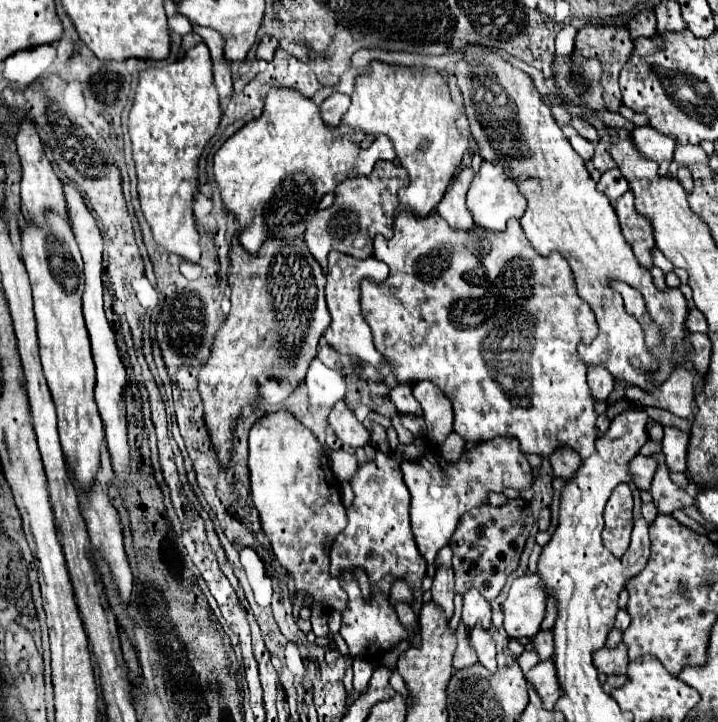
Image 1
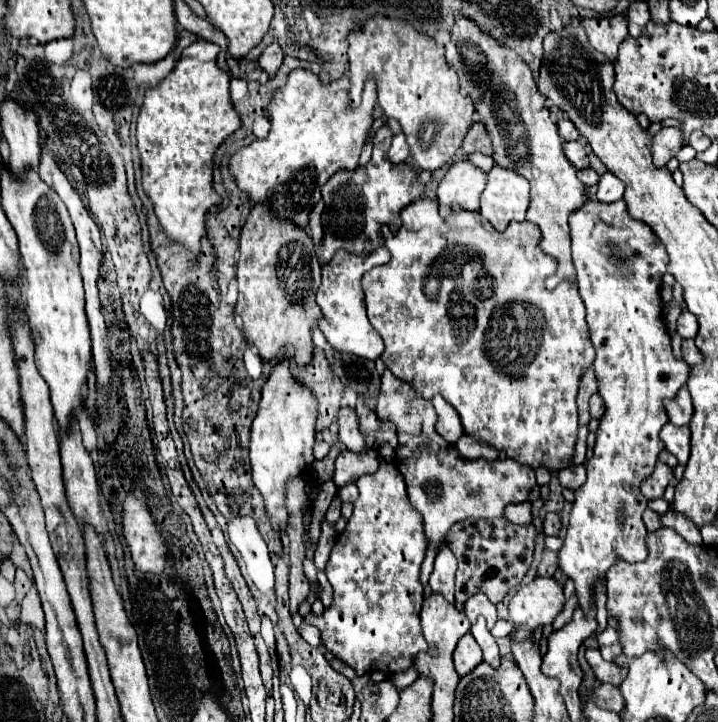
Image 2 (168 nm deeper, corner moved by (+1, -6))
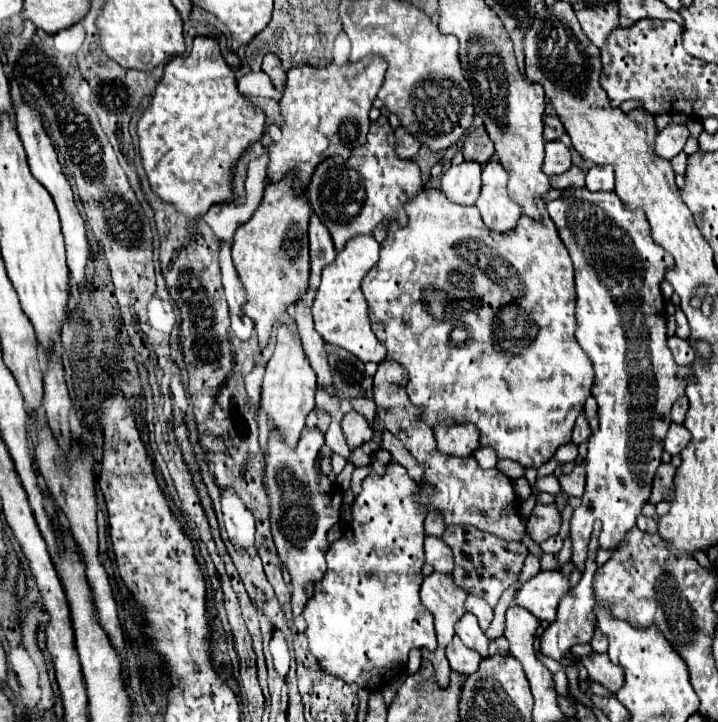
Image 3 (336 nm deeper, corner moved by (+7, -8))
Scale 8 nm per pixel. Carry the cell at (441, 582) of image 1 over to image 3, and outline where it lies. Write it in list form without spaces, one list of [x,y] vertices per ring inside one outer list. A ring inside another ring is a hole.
[[[426,537],[424,549],[426,549],[426,563],[430,563],[434,567],[434,571],[440,571],[444,575],[452,573],[452,569],[454,569],[452,551],[448,551],[448,545],[442,539]]]

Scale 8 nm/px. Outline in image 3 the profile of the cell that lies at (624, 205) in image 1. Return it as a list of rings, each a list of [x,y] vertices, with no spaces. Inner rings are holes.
[[[586,187],[566,189],[564,197],[548,203],[548,213],[574,261],[578,323],[576,339],[594,363],[596,373],[592,395],[598,401],[600,429],[588,439],[586,489],[582,495],[582,505],[574,509],[570,519],[572,563],[582,573],[588,551],[586,547],[596,519],[602,521],[598,549],[606,549],[608,553],[614,553],[624,543],[626,533],[636,525],[636,515],[648,501],[652,477],[660,465],[660,455],[664,451],[662,441],[670,427],[672,403],[684,395],[686,377],[694,375],[694,371],[690,366],[676,365],[666,345],[666,319],[662,317],[664,299],[660,293],[660,283],[664,281],[664,271],[672,267],[672,257],[652,239],[644,213],[624,209],[614,191],[592,193]]]

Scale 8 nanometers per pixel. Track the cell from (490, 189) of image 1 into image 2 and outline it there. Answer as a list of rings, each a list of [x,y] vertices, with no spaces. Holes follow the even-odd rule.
[[[494,165],[488,173],[488,185],[482,193],[480,213],[502,231],[510,221],[524,221],[530,205],[528,181],[514,173],[514,169],[502,169]]]

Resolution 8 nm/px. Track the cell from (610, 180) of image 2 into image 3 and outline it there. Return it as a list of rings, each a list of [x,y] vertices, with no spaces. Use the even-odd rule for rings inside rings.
[[[590,167],[586,173],[586,187],[590,191],[614,191],[612,167]]]

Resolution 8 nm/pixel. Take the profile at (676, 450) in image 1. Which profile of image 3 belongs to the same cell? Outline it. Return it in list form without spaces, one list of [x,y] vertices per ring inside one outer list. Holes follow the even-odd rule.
[[[672,423],[664,439],[664,451],[668,451],[670,455],[680,455],[680,451],[688,445],[688,441],[690,441],[688,429],[684,425]]]

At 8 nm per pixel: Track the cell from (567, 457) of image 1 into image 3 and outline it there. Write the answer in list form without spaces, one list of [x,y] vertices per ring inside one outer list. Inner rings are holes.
[[[576,463],[576,465],[572,467],[572,471],[570,471],[570,473],[562,473],[562,475],[558,477],[558,481],[560,481],[560,487],[562,487],[564,493],[580,497],[580,495],[584,493],[584,483],[586,483],[584,465],[582,465],[582,463]]]

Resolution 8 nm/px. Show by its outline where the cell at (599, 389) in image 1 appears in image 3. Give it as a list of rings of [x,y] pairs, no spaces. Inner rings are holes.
[[[592,395],[586,399],[584,413],[586,413],[586,419],[588,419],[588,423],[590,423],[590,429],[596,431],[596,429],[598,429],[598,405],[596,405],[596,399],[594,399]]]

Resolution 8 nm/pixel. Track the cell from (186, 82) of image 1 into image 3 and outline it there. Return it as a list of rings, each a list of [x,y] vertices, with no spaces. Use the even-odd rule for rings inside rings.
[[[196,37],[194,39],[194,47],[190,51],[188,57],[174,57],[172,61],[166,63],[164,67],[164,77],[160,79],[154,95],[152,95],[152,101],[150,105],[142,111],[142,117],[138,121],[138,147],[140,147],[140,157],[142,157],[142,165],[144,165],[144,171],[146,171],[146,177],[148,177],[148,183],[150,183],[150,189],[160,197],[162,203],[168,203],[168,205],[174,205],[174,209],[178,213],[184,213],[188,219],[198,219],[200,215],[204,215],[212,205],[218,205],[218,203],[226,203],[232,199],[232,177],[230,177],[230,169],[232,165],[238,161],[240,153],[254,141],[260,139],[262,131],[264,131],[264,123],[266,123],[266,117],[264,117],[264,111],[260,113],[260,107],[254,107],[250,101],[246,101],[238,89],[236,89],[236,77],[234,77],[234,71],[226,65],[226,61],[222,59],[220,55],[220,47],[216,43],[216,39],[210,39],[210,37]]]

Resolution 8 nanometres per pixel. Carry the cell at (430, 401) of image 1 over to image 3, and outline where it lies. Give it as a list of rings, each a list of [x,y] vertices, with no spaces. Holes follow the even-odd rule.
[[[470,423],[464,425],[434,425],[434,437],[438,443],[438,449],[446,455],[458,455],[468,457],[474,449],[478,449],[478,431]]]

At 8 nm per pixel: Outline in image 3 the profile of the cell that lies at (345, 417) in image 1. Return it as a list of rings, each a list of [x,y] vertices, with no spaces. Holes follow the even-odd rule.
[[[348,411],[342,417],[342,431],[344,431],[346,443],[352,451],[372,439],[372,429],[370,429],[368,421],[356,411]]]

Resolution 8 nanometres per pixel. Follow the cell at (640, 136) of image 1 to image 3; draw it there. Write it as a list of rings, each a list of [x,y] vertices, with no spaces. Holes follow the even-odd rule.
[[[668,123],[662,131],[658,131],[658,135],[654,139],[654,155],[670,161],[672,157],[676,157],[684,149],[686,139],[688,139],[686,125]]]

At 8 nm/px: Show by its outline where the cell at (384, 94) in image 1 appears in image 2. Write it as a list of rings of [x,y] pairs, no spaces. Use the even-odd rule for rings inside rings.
[[[370,17],[362,29],[352,29],[348,35],[348,59],[350,59],[350,107],[356,107],[360,103],[360,91],[364,87],[366,79],[378,81],[378,105],[384,109],[386,117],[394,117],[400,121],[402,131],[408,139],[408,145],[412,149],[412,159],[420,169],[434,171],[448,163],[452,155],[460,149],[462,139],[466,137],[468,129],[472,127],[474,119],[474,103],[470,97],[460,93],[460,81],[458,73],[450,69],[446,63],[444,47],[438,45],[432,37],[426,37],[424,33],[418,33],[414,27],[400,27],[400,21],[394,17]]]

